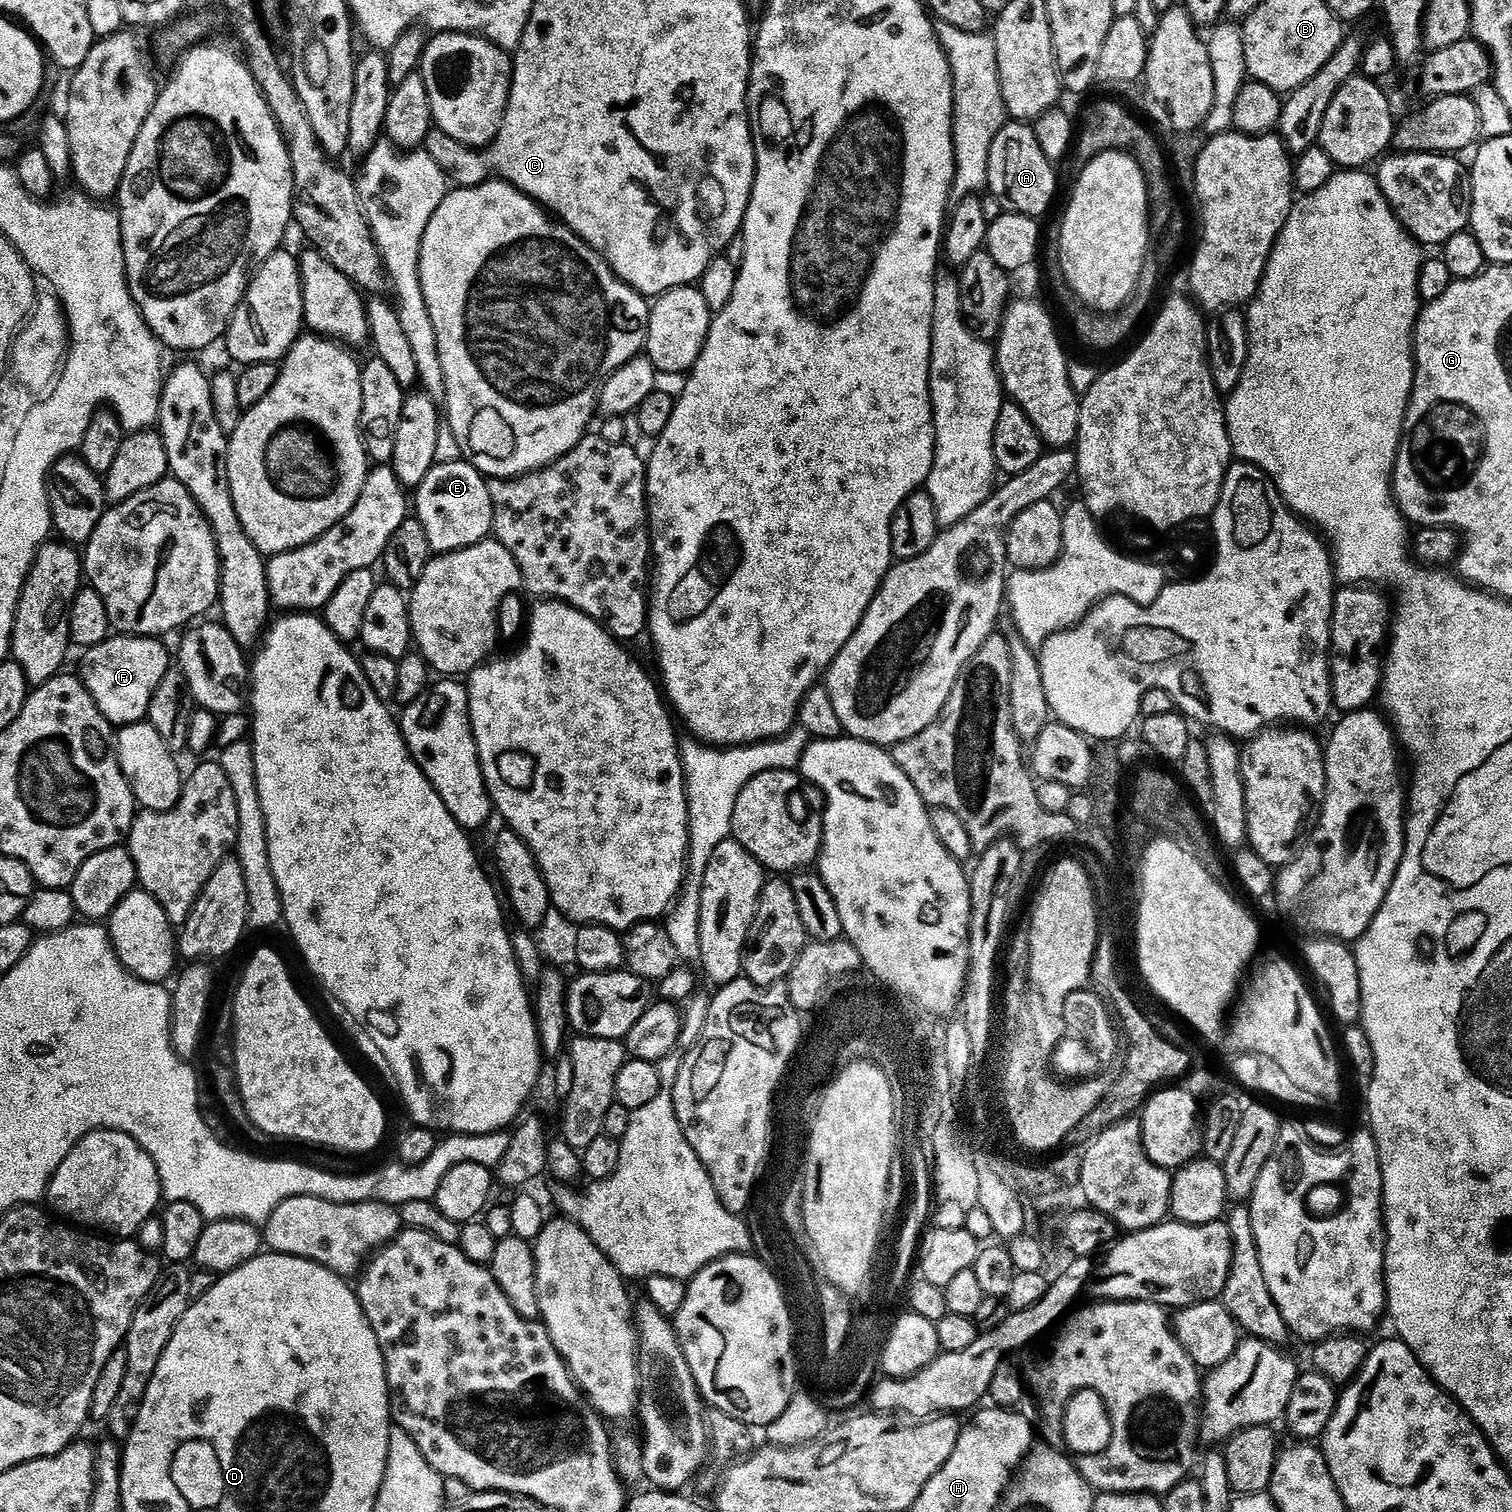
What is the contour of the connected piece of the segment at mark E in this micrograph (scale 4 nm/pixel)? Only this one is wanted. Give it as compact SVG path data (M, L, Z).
M463 459L435 464L414 492L414 516L426 530L433 553L457 552L489 539L492 531L492 499L488 480Z

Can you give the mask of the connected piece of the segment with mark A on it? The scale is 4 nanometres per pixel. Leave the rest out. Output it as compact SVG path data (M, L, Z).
M1008 122L1002 130L998 130L998 138L994 138L994 146L990 146L990 166L988 167L987 191L1001 204L1001 209L1017 212L1023 216L1040 218L1040 215L1052 204L1056 196L1056 172L1053 161L1042 154L1038 146L1036 129L1028 122Z

